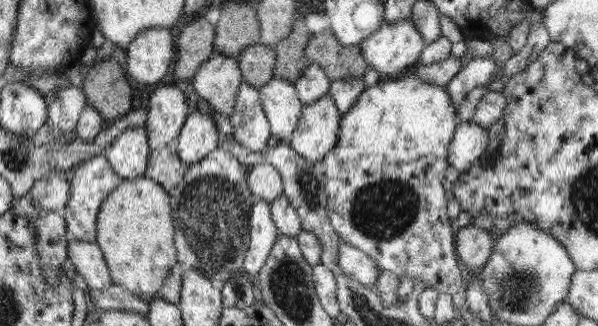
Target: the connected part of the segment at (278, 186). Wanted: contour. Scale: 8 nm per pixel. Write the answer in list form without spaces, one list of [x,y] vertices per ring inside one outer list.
[[[257,164],[248,167],[248,187],[254,198],[271,203],[283,195],[280,173],[271,164]]]

